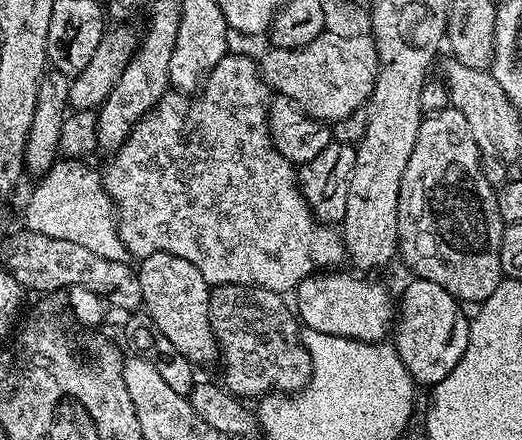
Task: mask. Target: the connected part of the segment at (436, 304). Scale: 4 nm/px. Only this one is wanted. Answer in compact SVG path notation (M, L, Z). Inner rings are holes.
M413 278L406 284L401 298L399 294L399 309L395 314L395 345L398 356L418 387L438 386L451 368L463 360L463 352L467 352L469 318L461 310L464 310L462 303L439 288L439 284L431 284L431 280Z

